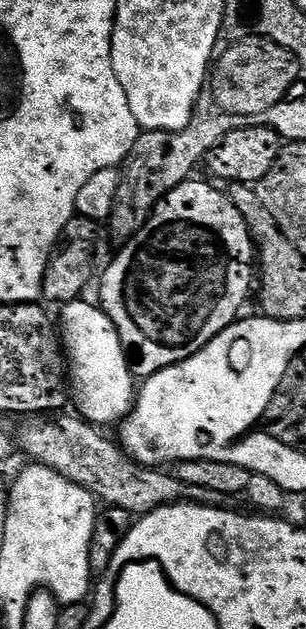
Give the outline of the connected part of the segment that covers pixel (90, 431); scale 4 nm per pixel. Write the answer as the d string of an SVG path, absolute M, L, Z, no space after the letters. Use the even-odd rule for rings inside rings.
M39 416L27 420L17 434L17 446L28 454L32 463L53 468L65 480L85 488L100 503L125 508L133 516L148 514L159 506L171 506L175 502L192 502L202 506L226 507L229 496L225 492L213 492L213 488L201 488L177 480L163 468L143 466L128 457L118 441L106 438L102 429L78 416Z

